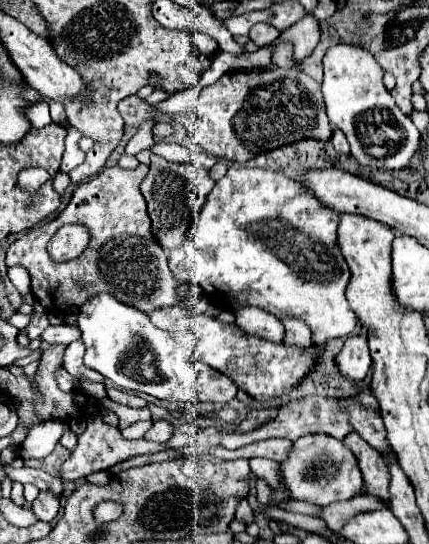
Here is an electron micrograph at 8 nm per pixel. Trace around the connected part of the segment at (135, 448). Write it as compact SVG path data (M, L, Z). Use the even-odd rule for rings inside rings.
M90 418L88 420L88 428L84 430L84 434L78 436L78 444L74 448L74 452L70 452L70 458L62 464L60 474L64 480L78 480L88 476L90 472L96 470L108 470L110 466L128 460L132 456L138 454L148 454L148 452L156 452L156 450L164 450L164 444L156 444L156 442L148 442L148 440L124 440L120 436L120 430L106 424L102 418Z

